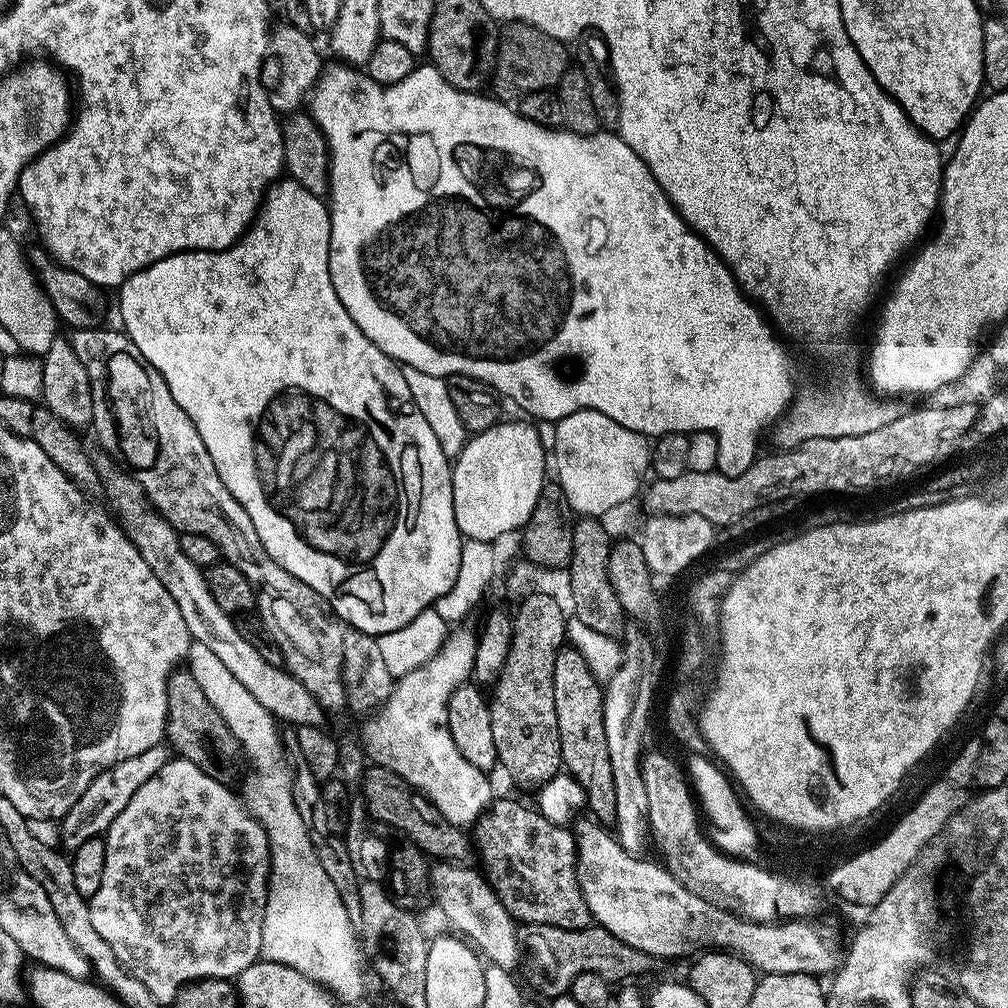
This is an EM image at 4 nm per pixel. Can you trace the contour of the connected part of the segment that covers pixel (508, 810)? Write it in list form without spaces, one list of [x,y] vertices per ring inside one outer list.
[[[500,800],[476,821],[474,831],[474,852],[484,863],[483,875],[496,892],[502,906],[521,925],[545,924],[559,928],[587,928],[593,923],[586,898],[579,886],[576,873],[577,838],[565,825],[548,821],[535,807],[527,808],[516,800]]]

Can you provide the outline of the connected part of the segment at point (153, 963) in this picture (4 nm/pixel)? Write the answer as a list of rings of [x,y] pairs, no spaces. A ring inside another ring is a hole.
[[[170,758],[150,782],[145,782],[138,789],[138,794],[126,802],[126,810],[114,818],[114,822],[108,827],[102,839],[104,849],[106,850],[106,862],[102,866],[102,882],[98,882],[98,890],[88,900],[88,909],[90,910],[90,922],[94,922],[94,930],[110,942],[110,950],[122,962],[122,966],[134,978],[138,978],[158,1002],[168,1006],[176,999],[180,990],[193,984],[196,980],[208,980],[209,978],[218,978],[219,980],[232,980],[246,970],[255,960],[261,959],[260,947],[262,946],[262,918],[266,914],[266,898],[268,897],[268,875],[272,869],[272,859],[270,858],[270,846],[266,838],[266,830],[252,817],[245,808],[243,799],[239,795],[232,793],[233,789],[227,784],[218,782],[210,778],[194,762],[181,760],[179,758]]]

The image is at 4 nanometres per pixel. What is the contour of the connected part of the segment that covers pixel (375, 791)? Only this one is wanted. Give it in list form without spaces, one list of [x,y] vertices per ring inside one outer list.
[[[372,766],[365,771],[362,777],[362,789],[366,812],[369,817],[381,820],[392,828],[397,828],[407,839],[412,840],[429,857],[437,861],[464,862],[470,856],[470,840],[463,836],[457,825],[450,823],[439,810],[428,803],[427,796],[417,794],[399,776],[388,768]]]

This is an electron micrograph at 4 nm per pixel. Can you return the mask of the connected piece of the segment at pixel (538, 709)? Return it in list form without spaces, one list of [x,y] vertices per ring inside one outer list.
[[[529,595],[524,601],[520,610],[515,611],[513,621],[512,641],[510,642],[509,656],[506,658],[505,665],[502,666],[501,674],[494,683],[494,687],[490,692],[490,703],[488,709],[490,710],[490,726],[494,730],[494,750],[496,751],[496,758],[499,767],[505,768],[518,783],[524,788],[532,788],[532,790],[539,789],[541,785],[547,783],[548,780],[557,776],[561,771],[562,761],[560,759],[560,739],[558,738],[558,710],[554,710],[554,662],[558,662],[558,654],[561,648],[566,644],[566,615],[564,616],[564,608],[556,600],[547,600],[544,596]]]

